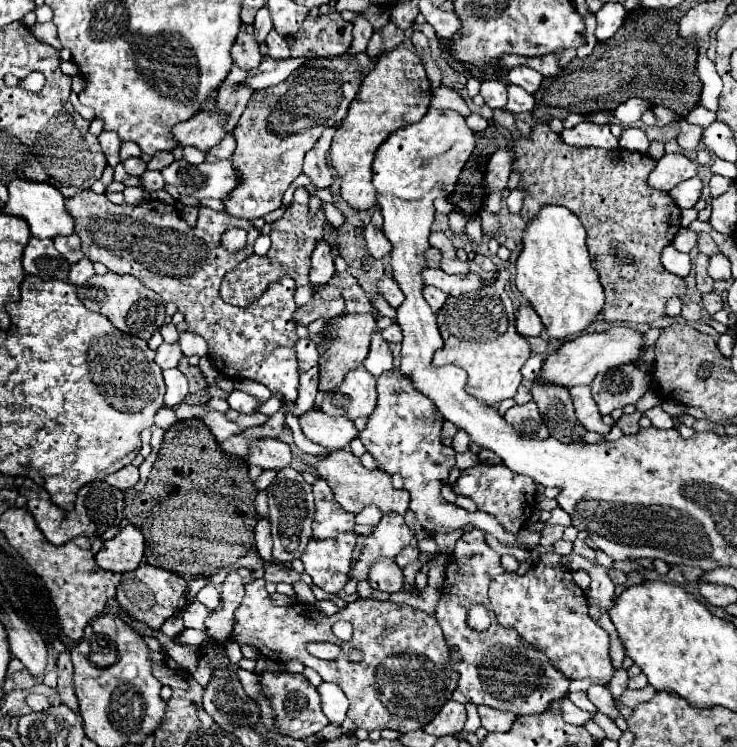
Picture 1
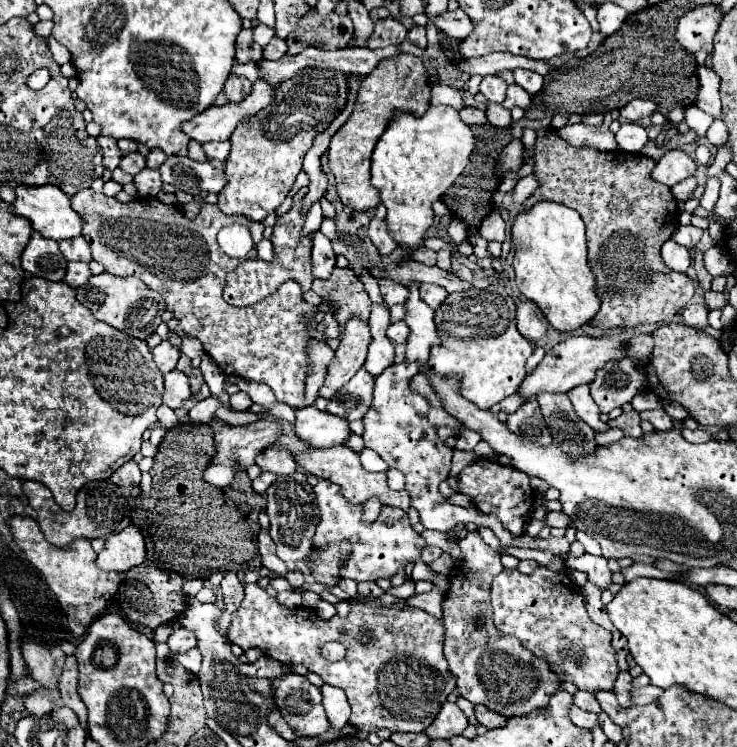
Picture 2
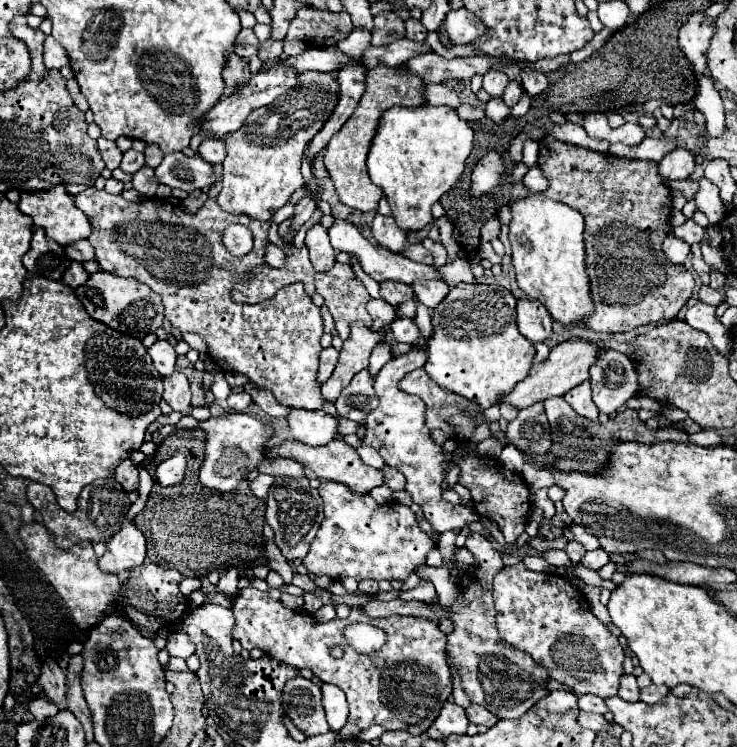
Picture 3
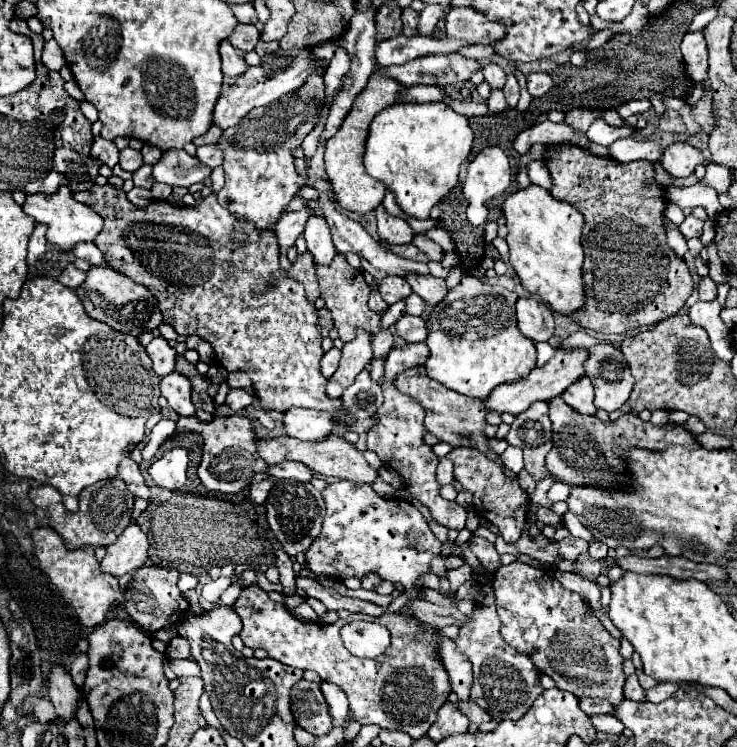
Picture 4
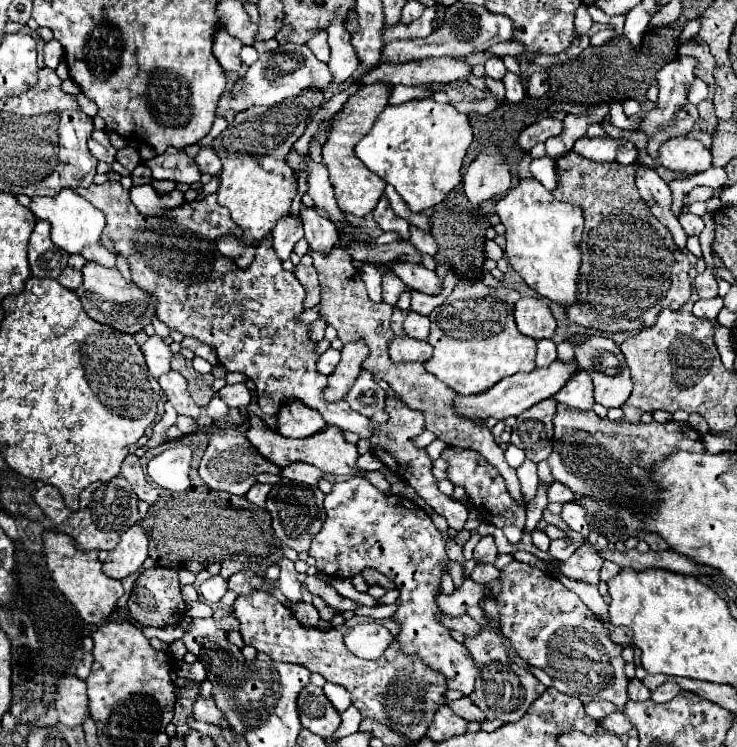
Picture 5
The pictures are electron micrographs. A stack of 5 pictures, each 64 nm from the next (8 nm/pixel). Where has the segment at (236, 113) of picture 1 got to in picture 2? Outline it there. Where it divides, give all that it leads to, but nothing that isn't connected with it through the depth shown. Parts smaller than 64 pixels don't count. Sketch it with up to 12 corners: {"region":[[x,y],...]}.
{"region":[[228,76],[224,94],[230,102],[240,102],[252,90],[248,78]]}

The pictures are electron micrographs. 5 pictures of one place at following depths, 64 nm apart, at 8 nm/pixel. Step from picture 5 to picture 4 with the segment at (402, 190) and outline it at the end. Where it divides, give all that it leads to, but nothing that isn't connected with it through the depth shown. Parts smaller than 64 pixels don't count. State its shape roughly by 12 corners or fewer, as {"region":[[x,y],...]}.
{"region":[[444,102],[392,104],[364,166],[408,216],[458,184],[474,134]]}

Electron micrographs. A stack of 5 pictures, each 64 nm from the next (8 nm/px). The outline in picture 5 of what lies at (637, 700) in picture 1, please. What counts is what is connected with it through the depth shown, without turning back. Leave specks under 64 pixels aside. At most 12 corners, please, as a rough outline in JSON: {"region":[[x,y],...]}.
{"region":[[666,680],[652,692],[654,702],[670,702],[680,694],[680,686]]}

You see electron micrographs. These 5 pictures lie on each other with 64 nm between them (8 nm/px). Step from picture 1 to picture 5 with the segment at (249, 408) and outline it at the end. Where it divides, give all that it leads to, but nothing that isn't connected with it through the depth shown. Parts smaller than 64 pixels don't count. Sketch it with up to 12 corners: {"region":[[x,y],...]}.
{"region":[[246,384],[218,390],[230,408],[248,408],[252,392]]}

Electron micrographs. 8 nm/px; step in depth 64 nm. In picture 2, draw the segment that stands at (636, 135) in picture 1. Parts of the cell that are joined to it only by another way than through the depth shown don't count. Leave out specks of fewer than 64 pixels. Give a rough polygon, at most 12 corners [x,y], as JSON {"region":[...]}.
{"region":[[624,122],[614,138],[620,150],[640,152],[648,142],[646,130]]}

